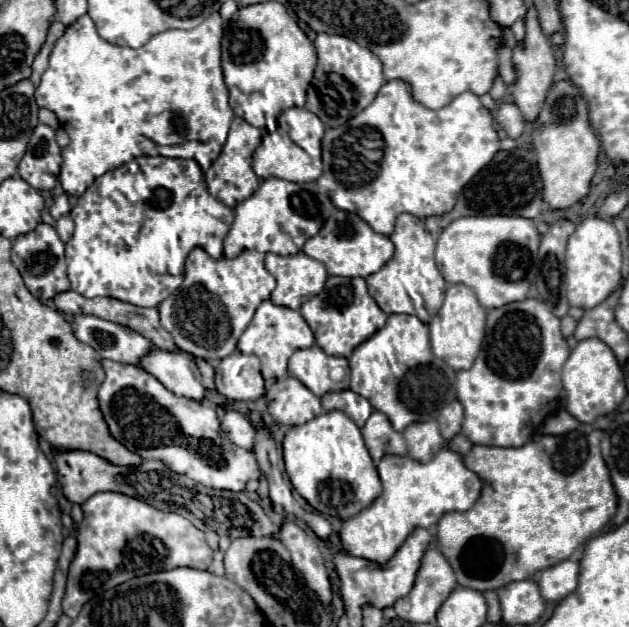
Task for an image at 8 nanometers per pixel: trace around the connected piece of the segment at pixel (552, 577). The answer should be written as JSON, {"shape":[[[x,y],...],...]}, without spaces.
{"shape":[[[569,558],[539,572],[537,582],[539,582],[543,598],[547,602],[561,602],[569,594],[573,594],[579,582],[579,570],[581,570],[579,560]]]}

